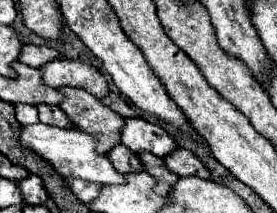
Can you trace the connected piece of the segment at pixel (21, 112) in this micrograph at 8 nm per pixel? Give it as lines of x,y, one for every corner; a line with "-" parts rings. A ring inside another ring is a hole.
18,103
16,105
16,117
18,117
18,121
22,125
32,125
32,123
38,123
40,121
38,119
36,105
22,105
22,103

